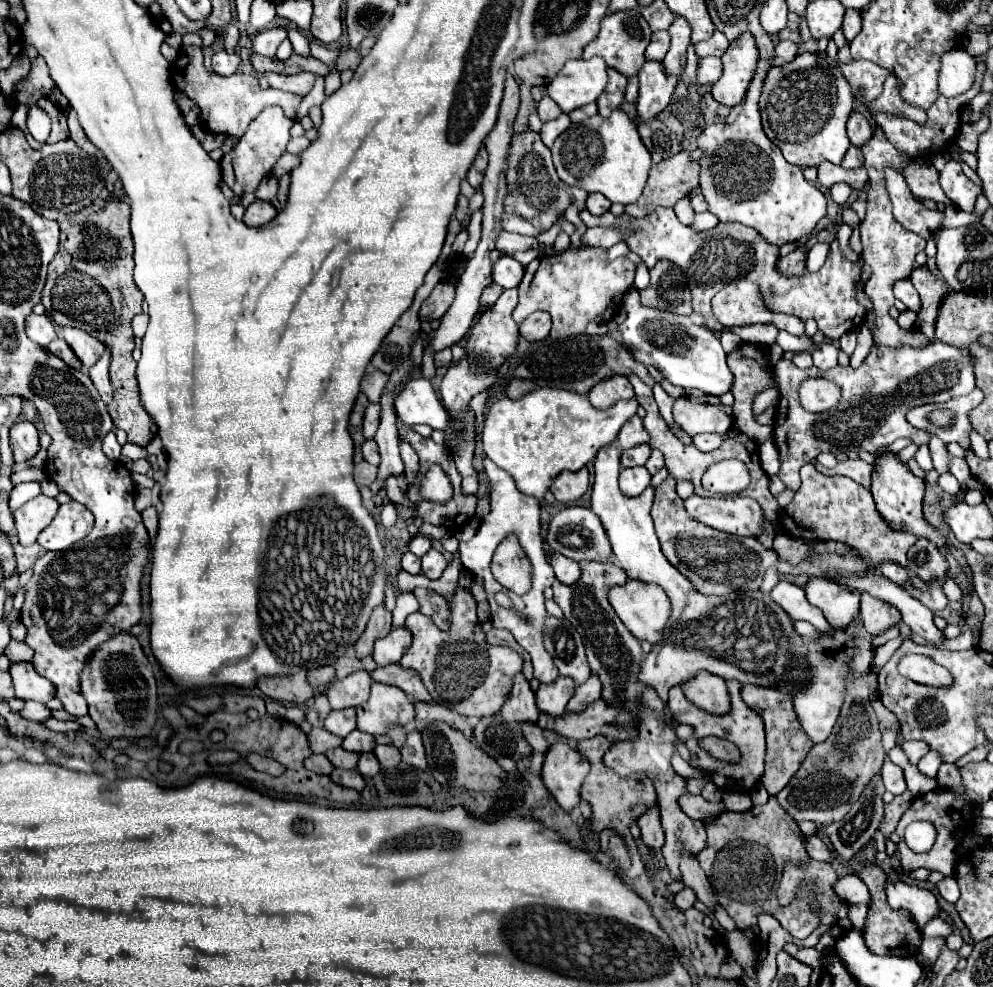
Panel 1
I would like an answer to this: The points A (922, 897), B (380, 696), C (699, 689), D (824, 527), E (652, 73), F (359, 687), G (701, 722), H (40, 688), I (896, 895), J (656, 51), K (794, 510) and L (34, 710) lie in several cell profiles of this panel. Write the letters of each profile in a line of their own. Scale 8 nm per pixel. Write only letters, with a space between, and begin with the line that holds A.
A I
B
C
D K
E
F
G
H
J
L

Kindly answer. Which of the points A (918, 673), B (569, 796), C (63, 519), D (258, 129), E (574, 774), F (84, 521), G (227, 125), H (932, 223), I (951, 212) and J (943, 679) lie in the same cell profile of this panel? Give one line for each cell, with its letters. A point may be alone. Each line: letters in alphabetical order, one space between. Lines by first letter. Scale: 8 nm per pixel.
A J
B E
C F
D
G
H
I

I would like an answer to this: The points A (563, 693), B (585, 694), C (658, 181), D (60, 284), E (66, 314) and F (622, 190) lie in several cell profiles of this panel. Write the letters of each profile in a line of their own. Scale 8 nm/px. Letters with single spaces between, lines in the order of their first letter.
A
B
C
D E
F

